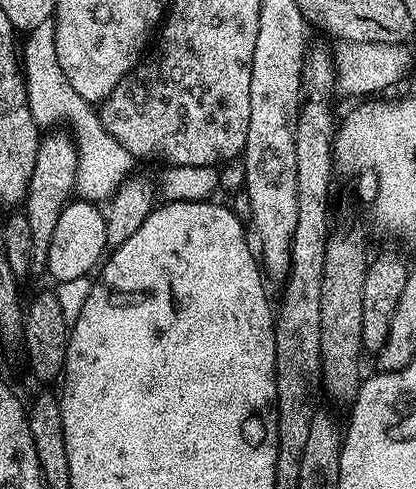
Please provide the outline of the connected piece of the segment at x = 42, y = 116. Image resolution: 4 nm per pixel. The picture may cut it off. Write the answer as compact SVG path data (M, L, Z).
M53 19L40 22L31 32L25 33L20 44L20 60L24 65L26 77L26 97L34 120L46 124L63 124L70 128L69 135L73 139L78 152L78 172L75 175L76 192L81 199L93 202L106 202L126 183L129 173L136 165L136 158L108 130L104 130L99 109L91 101L80 98L76 90L72 90L72 82L64 78L64 70L60 70L60 58L56 58L56 30Z

